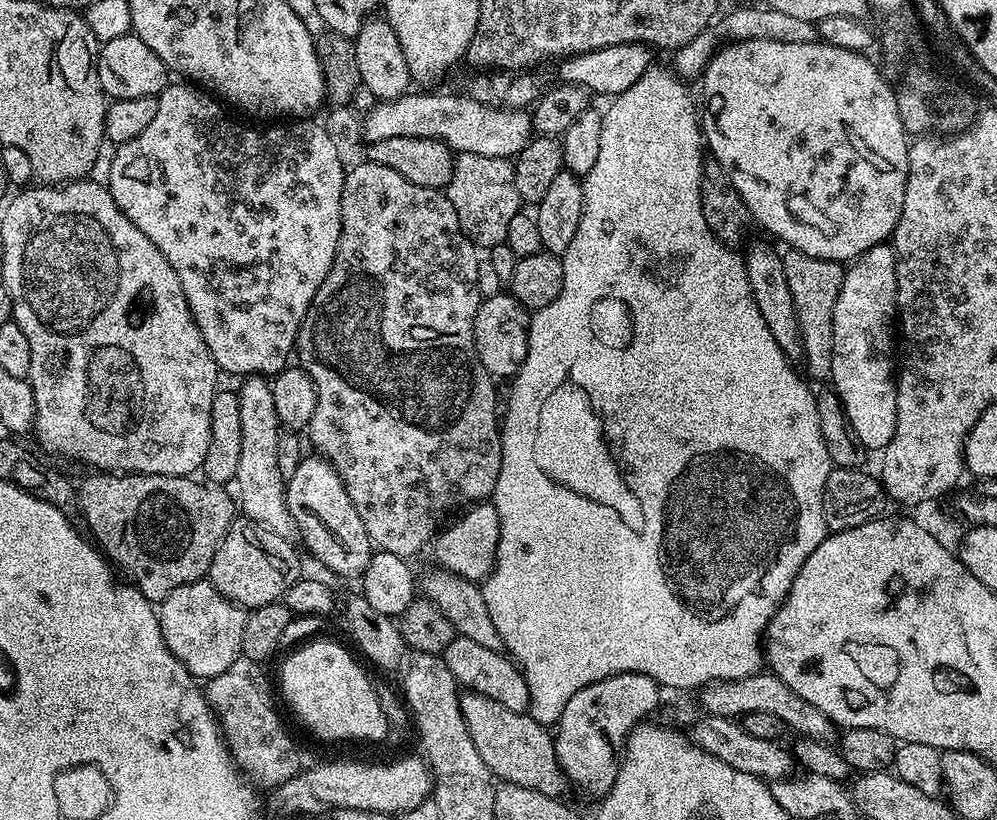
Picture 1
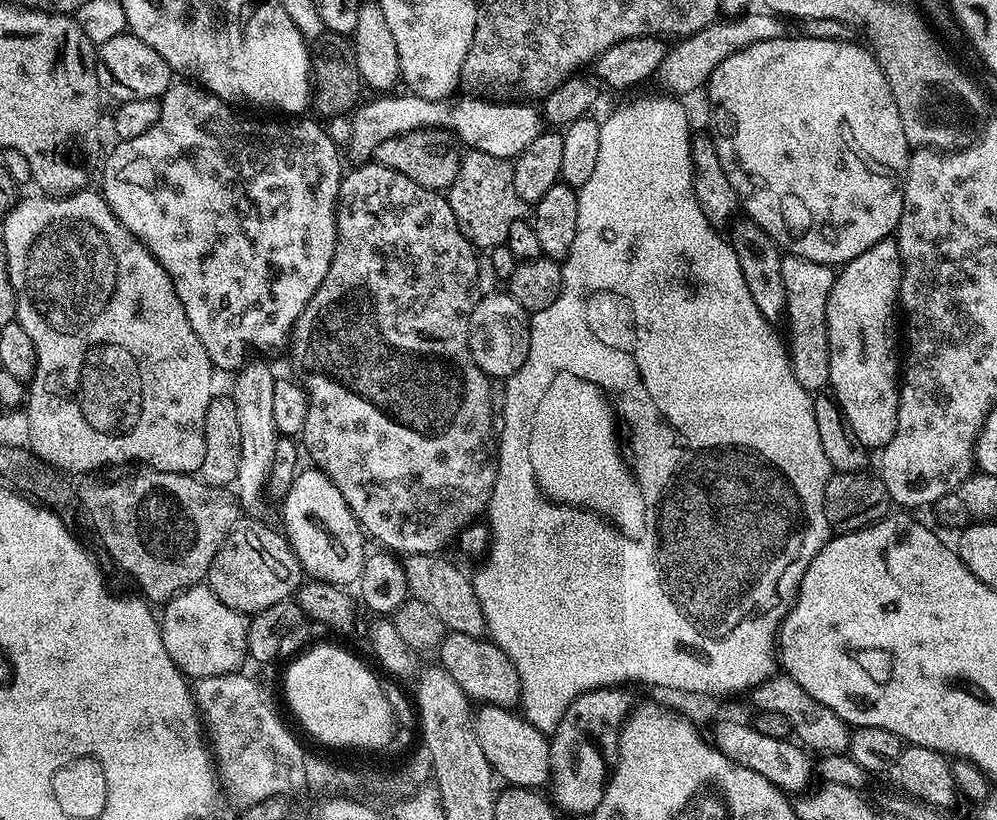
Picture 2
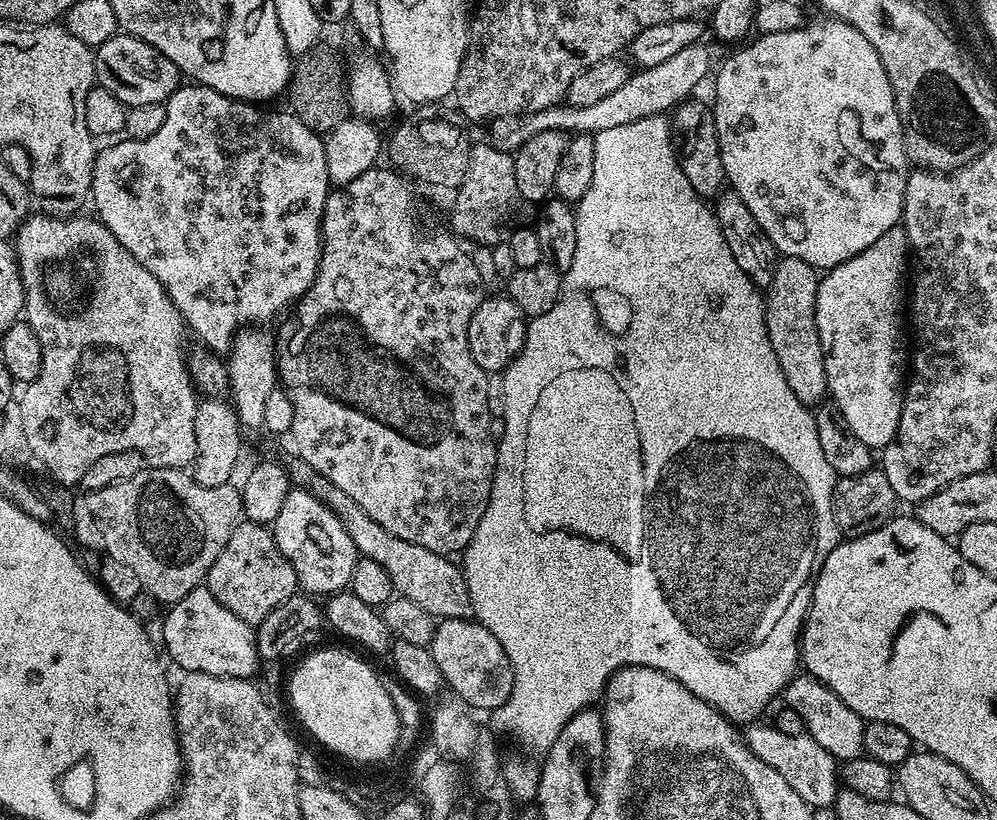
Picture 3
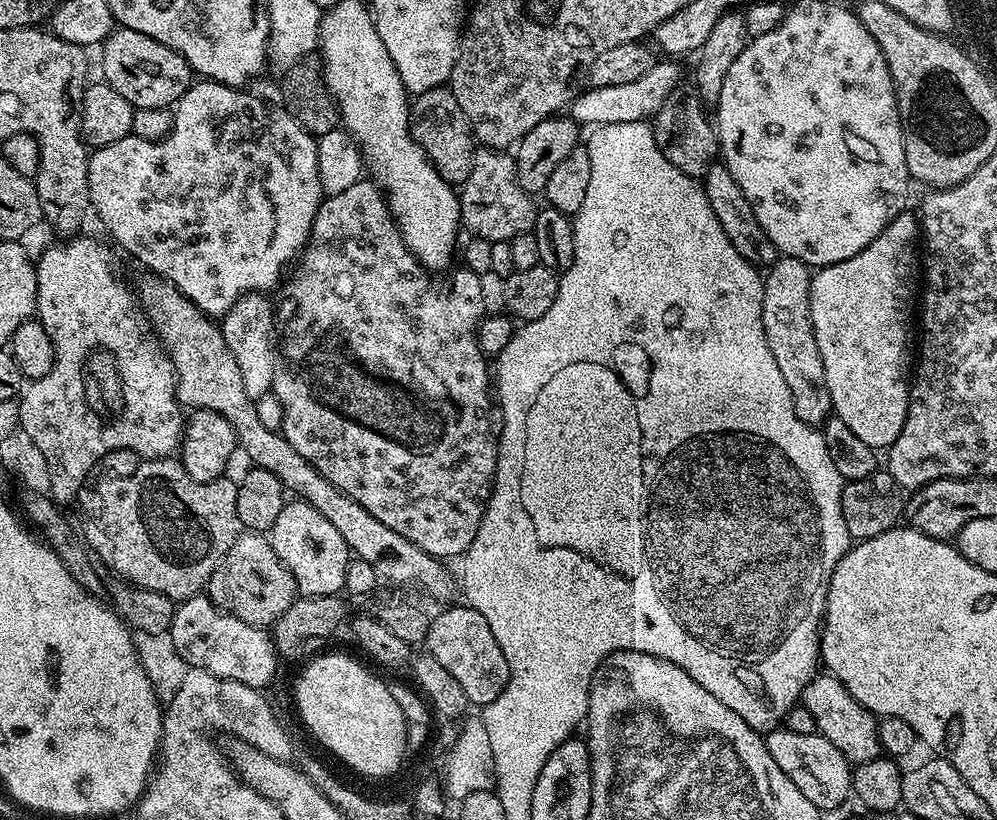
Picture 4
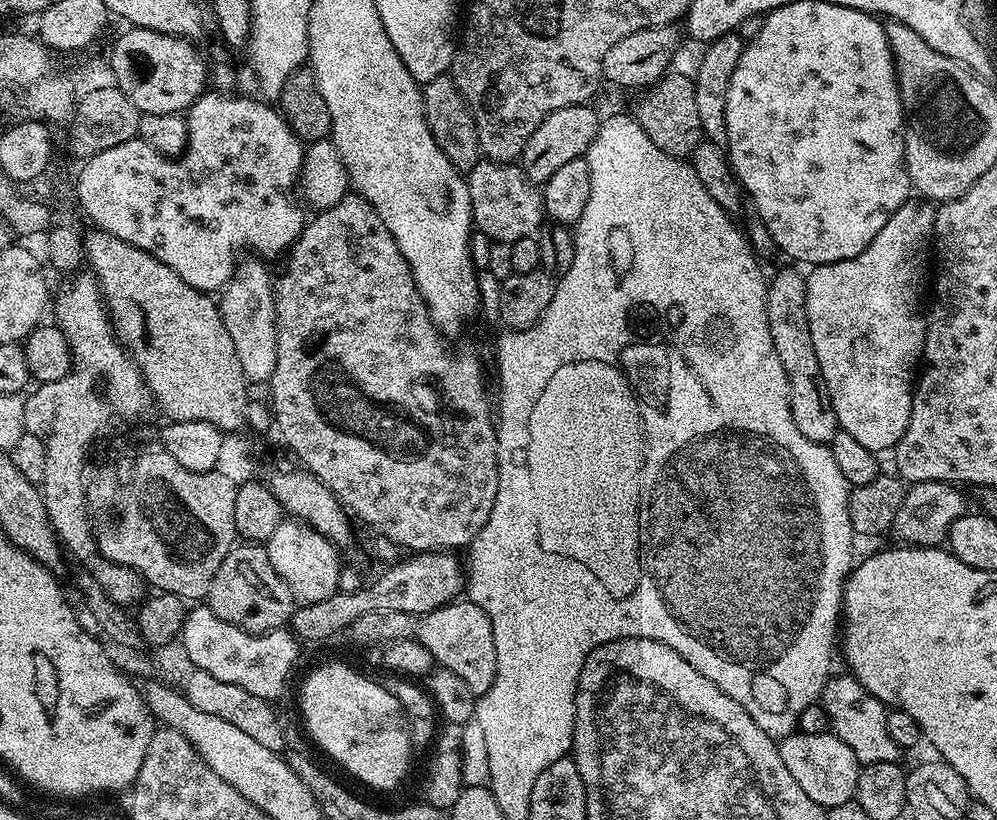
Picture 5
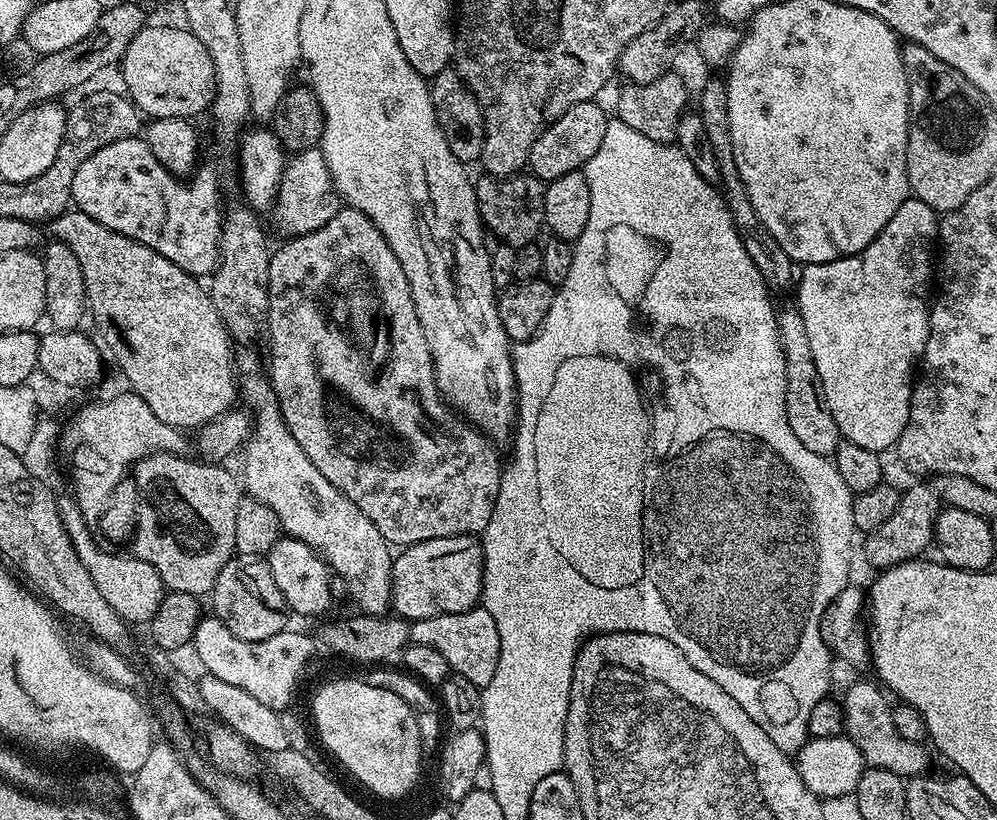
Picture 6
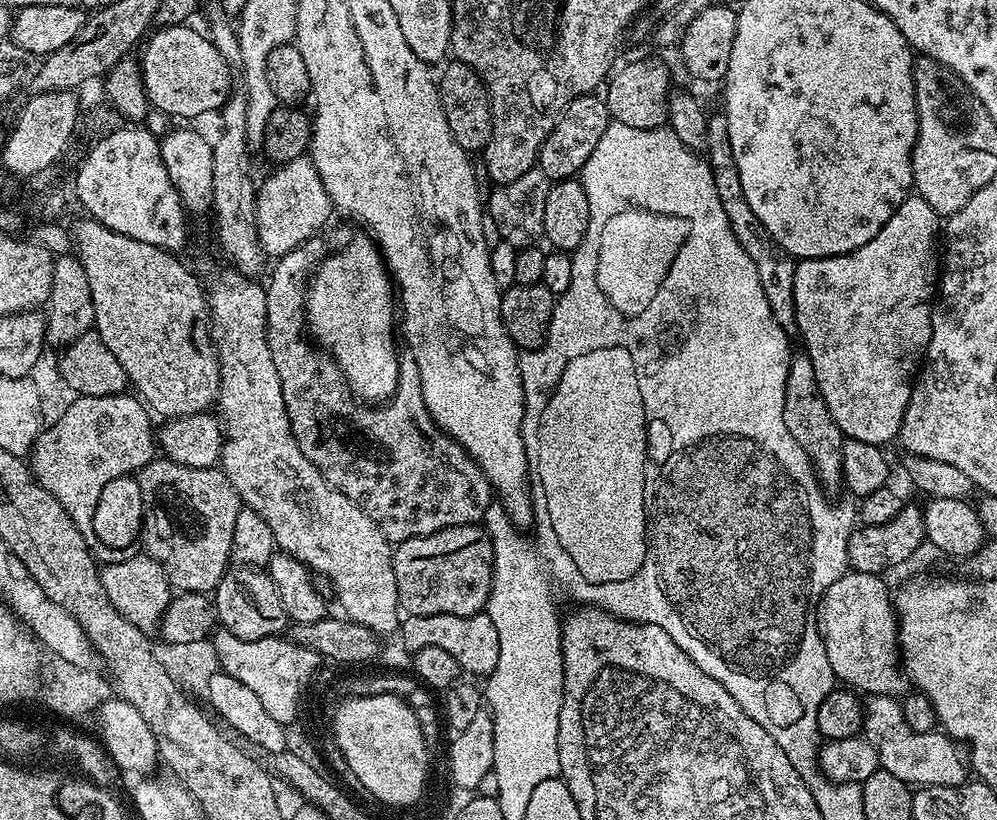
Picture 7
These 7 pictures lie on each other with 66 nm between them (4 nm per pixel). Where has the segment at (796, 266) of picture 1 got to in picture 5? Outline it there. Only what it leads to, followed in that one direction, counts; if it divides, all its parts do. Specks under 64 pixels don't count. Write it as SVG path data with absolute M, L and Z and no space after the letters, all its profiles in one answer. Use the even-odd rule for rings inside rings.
M784 268L768 280L766 318L770 322L770 338L774 338L778 362L782 362L782 370L786 370L788 375L788 397L794 426L798 426L810 442L831 445L838 425L826 382L822 378L822 366L818 366L818 354L814 354L814 338L810 338L810 322L806 318L806 276L803 271L800 273Z

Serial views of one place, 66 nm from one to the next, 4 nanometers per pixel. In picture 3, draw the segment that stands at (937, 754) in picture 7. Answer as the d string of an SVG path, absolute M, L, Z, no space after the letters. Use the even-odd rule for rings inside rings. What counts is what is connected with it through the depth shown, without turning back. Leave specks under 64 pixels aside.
M807 674L793 676L790 683L784 687L782 700L787 708L798 714L798 718L802 718L805 733L812 736L814 742L818 742L818 746L822 746L822 750L826 750L837 762L864 755L866 721L854 714L854 710L850 710L850 706L846 706L846 702L842 702L842 698L838 698L838 694L834 694L834 690L827 688L821 680Z

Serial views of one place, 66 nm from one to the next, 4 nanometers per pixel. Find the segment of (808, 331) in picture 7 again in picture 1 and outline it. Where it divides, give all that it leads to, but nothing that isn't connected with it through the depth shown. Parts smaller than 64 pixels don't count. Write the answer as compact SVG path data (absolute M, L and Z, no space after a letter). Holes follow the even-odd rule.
M885 242L874 246L870 250L866 250L857 256L855 260L847 265L844 281L838 290L838 298L834 302L834 334L832 335L832 375L830 384L834 391L838 394L838 398L842 402L842 406L846 410L846 418L850 418L850 426L854 426L854 434L858 434L858 438L862 442L862 446L869 450L882 450L890 442L890 438L894 438L894 426L898 422L898 402L896 401L896 377L898 375L898 364L892 360L892 332L894 336L894 325L898 320L896 311L896 291L898 290L898 274L896 273L896 252L893 250L891 243Z

